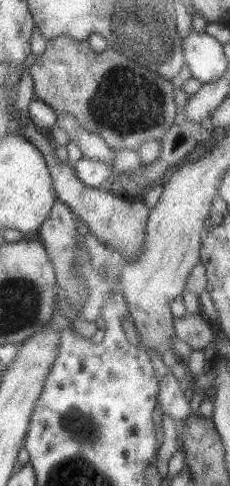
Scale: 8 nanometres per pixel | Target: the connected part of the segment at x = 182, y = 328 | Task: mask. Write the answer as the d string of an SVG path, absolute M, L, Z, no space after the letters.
M188 313L178 318L172 318L174 336L188 344L191 349L203 349L207 352L213 347L214 333L211 332L208 321L200 313Z

